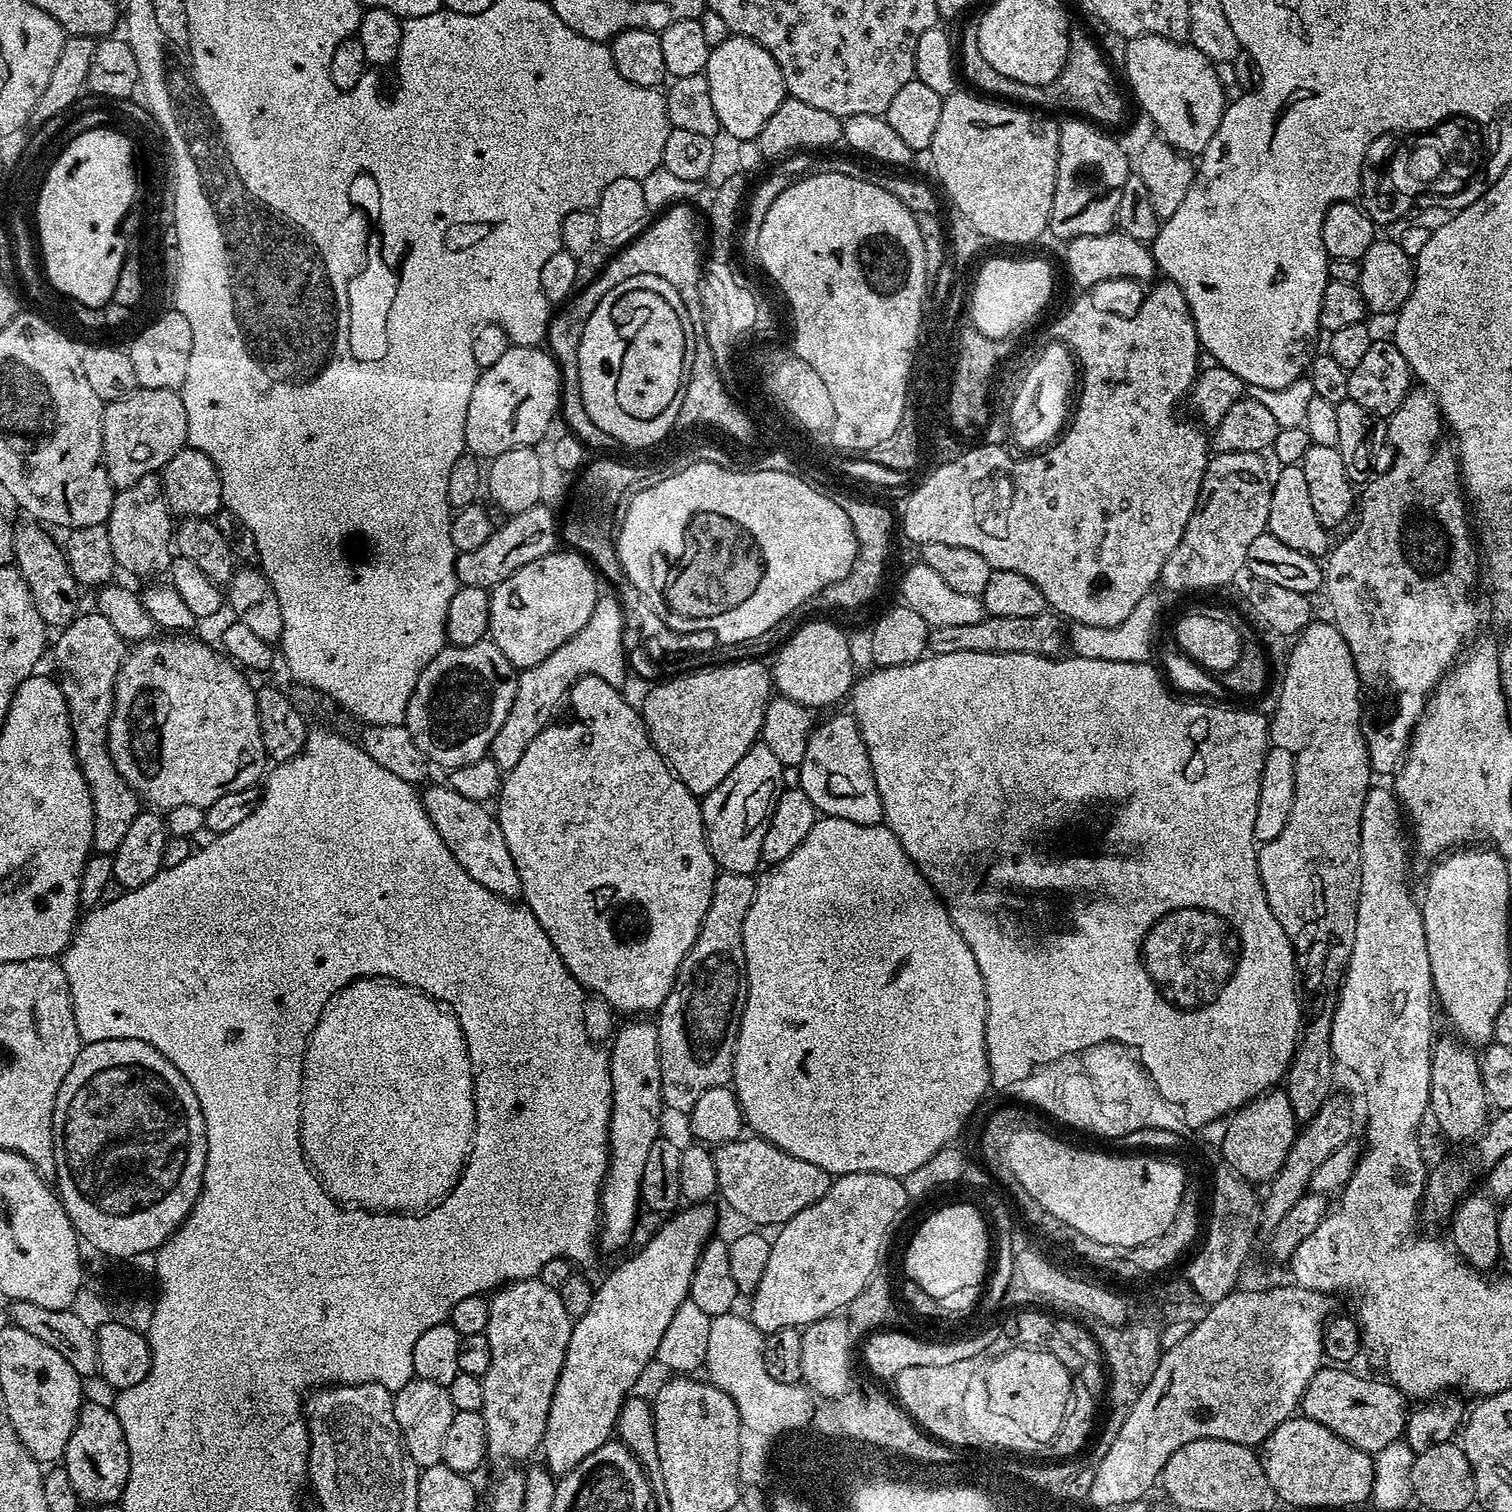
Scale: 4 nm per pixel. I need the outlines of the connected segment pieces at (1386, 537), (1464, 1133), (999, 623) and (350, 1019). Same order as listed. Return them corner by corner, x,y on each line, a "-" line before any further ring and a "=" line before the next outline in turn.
1423,390
1409,391
1402,406
1398,406
1398,410
1394,410
1394,414
1387,417
1386,427
1387,443
1391,451
1392,448
1396,451
1396,457
1393,458
1392,465
1377,480
1367,481
1369,484
1364,488
1364,496
1362,492
1358,500
1360,521
1357,522
1356,529
1337,548
1335,545
1326,556
1326,592
1328,588
1328,604
1332,607
1331,623
1335,624
1342,634
1346,646
1350,646
1352,660
1356,663
1356,673
1359,674
1361,681
1365,685
1373,684
1376,688
1384,688
1384,700
1388,703
1388,709
1378,713
1373,724
1363,725
1364,741
1368,747
1368,760
1372,763
1373,773
1376,774
1380,772
1392,774
1400,767
1400,761
1404,759
1404,753
1408,750
1408,741
1412,738
1412,731
1424,712
1428,695
1435,690
1436,683
1440,681
1441,676
1456,663
1466,642
1471,641
1479,633
1476,631
1480,628
1480,608
1476,605
1471,592
1476,588
1476,567
1479,569
1482,564
1481,557
1478,555
1478,544
1474,539
1474,528
1470,523
1470,512
1466,507
1466,497
1460,479
1458,453
1446,435
1446,425
1436,401
=
1448,1036
1442,1037
1441,1040
1439,1037
1432,1045
1428,1099
1430,1116
1436,1119
1436,1124
1446,1139
1472,1142
1484,1131
1490,1119
1488,1095
1482,1086
1477,1053
1459,1039
=
1045,610
1030,618
1006,618
985,615
982,622
970,626
938,626
928,633
927,651
932,654
989,652
990,654
1034,654
1059,657
1066,648
1066,632
1060,629
1059,615
=
357,978
351,984
341,988
327,1004
324,1005
324,1012
320,1015
320,1021
314,1026
311,1036
308,1038
308,1048
304,1052
304,1088
300,1092
300,1145
304,1151
304,1159
308,1162
308,1167
316,1173
324,1189
331,1194
332,1199
353,1208
366,1208
369,1212
398,1212
401,1214
420,1214
433,1207
437,1202
444,1199
458,1181
460,1173
464,1171
464,1165
468,1162
468,1154
472,1151
472,1135
476,1133
476,1099
472,1089
472,1059
468,1057
468,1043
464,1037
464,1032
460,1028
460,1023
456,1017
439,1000
424,992
419,992
417,988
410,988
407,984
398,984
394,980
383,978

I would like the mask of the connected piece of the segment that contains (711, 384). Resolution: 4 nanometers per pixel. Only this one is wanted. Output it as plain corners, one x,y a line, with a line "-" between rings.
681,202
657,215
641,231
639,236
632,237
612,256
604,269
585,288
579,289
568,297
551,313
546,337
547,351
552,353
553,360
560,367
560,406
559,415
564,416
568,423
567,431
579,438
589,449
613,447
614,441
610,434
603,432
586,414
586,406
582,402
580,393
580,379
578,378
578,346
582,342
582,330
586,330
586,322
594,310
598,310
598,302
618,286
618,282
626,282
626,278
638,278
642,274
650,274
654,278
662,278
662,282
674,286
678,290
678,298
686,306
690,314
690,322
694,326
694,362
690,366
690,382
684,385
684,416
704,416
704,420
724,420
724,424
740,424
740,436
748,436
748,424
732,412
729,399
733,395
723,384
723,375
715,364
715,356
711,352
711,343
707,340
706,322
703,320
703,302
699,298
702,269
706,263
706,232
702,227
702,216
687,203

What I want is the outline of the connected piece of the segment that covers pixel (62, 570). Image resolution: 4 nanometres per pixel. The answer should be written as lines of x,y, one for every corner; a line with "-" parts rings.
36,522
15,525
14,567
30,590
30,598
34,598
34,606
44,619
49,629
63,630
68,623
76,619
80,608
81,585
77,584
74,574
64,557
63,547
51,536
47,527

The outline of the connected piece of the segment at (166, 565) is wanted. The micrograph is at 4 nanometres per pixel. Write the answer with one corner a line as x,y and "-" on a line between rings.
159,475
143,476
134,482
134,486
119,489
106,527
110,534
110,550
114,550
116,566
121,573
156,578
159,572
169,571
174,559
174,520
169,513
164,485

